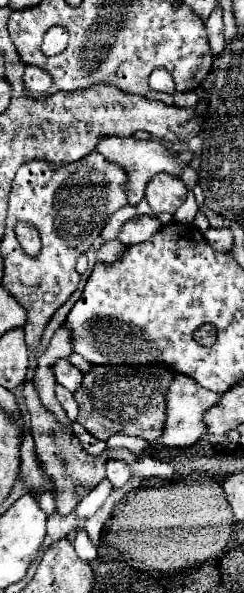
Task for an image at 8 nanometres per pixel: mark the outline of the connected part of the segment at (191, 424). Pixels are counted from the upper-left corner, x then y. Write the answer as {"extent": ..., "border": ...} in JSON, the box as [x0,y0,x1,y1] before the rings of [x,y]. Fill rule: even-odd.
{"extent":[106,374,222,454],"border":[[[178,374],[174,378],[174,382],[170,384],[170,390],[168,390],[168,396],[166,396],[166,424],[164,424],[164,434],[158,442],[150,444],[142,438],[130,438],[126,434],[114,434],[108,438],[106,444],[120,444],[136,454],[150,454],[162,446],[168,446],[168,448],[174,448],[174,446],[192,446],[194,442],[198,442],[204,434],[208,434],[208,428],[206,428],[206,422],[202,420],[202,414],[206,414],[214,404],[218,404],[218,400],[222,398],[222,394],[218,392],[210,392],[206,388],[202,388],[194,378],[190,376],[182,376]]]}

